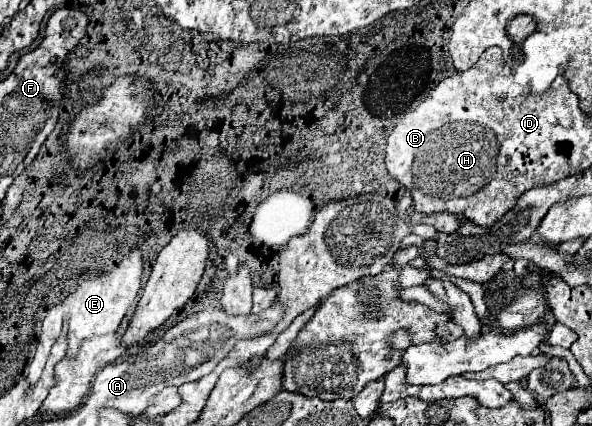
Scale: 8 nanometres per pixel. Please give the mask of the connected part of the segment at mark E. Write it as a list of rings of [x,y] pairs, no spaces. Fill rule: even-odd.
[[[132,251],[114,269],[106,271],[104,275],[100,275],[96,279],[82,281],[76,287],[76,291],[72,291],[64,301],[54,305],[42,321],[42,329],[40,329],[40,335],[38,335],[38,345],[36,345],[34,359],[24,369],[22,377],[26,377],[26,383],[32,385],[40,379],[40,373],[42,373],[42,367],[48,359],[50,347],[62,335],[62,327],[64,327],[66,321],[68,321],[68,333],[66,333],[68,351],[66,351],[66,357],[74,357],[80,351],[80,345],[82,345],[84,339],[90,339],[94,335],[102,335],[102,333],[108,333],[108,331],[114,333],[118,329],[120,321],[124,319],[128,307],[132,305],[132,301],[138,295],[140,279],[142,279],[142,257],[140,257],[138,251]],[[66,315],[68,315],[68,319],[66,319]]]

